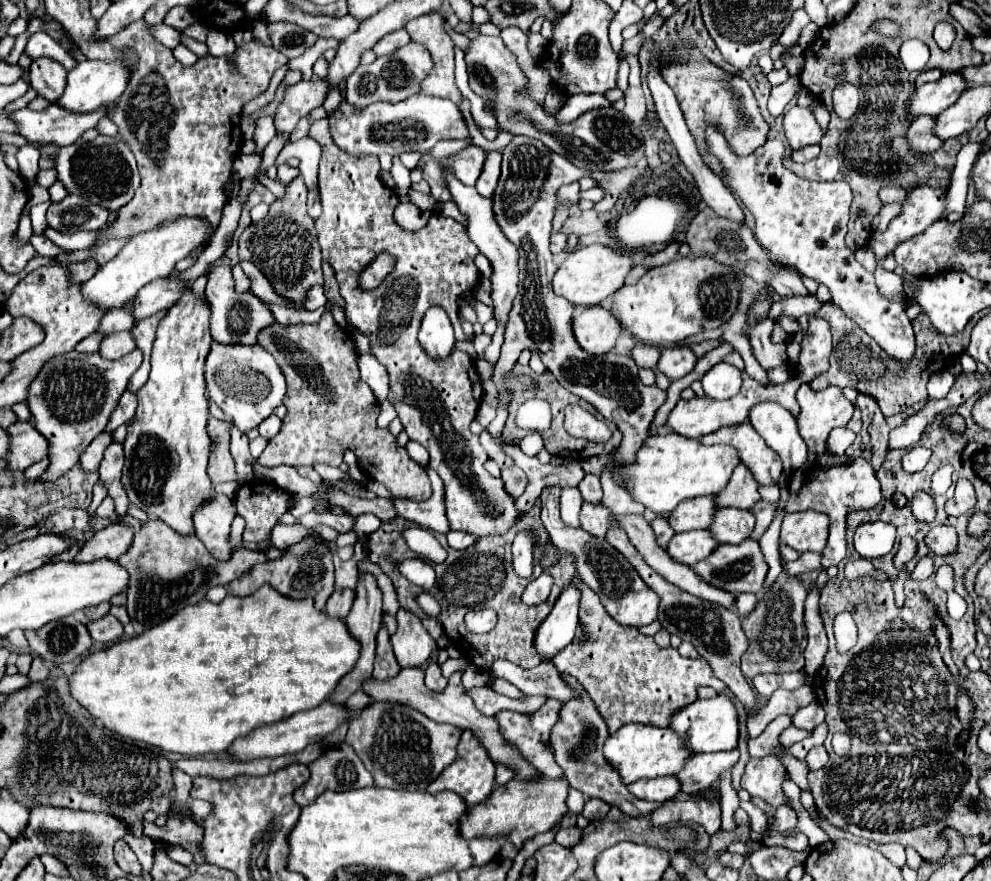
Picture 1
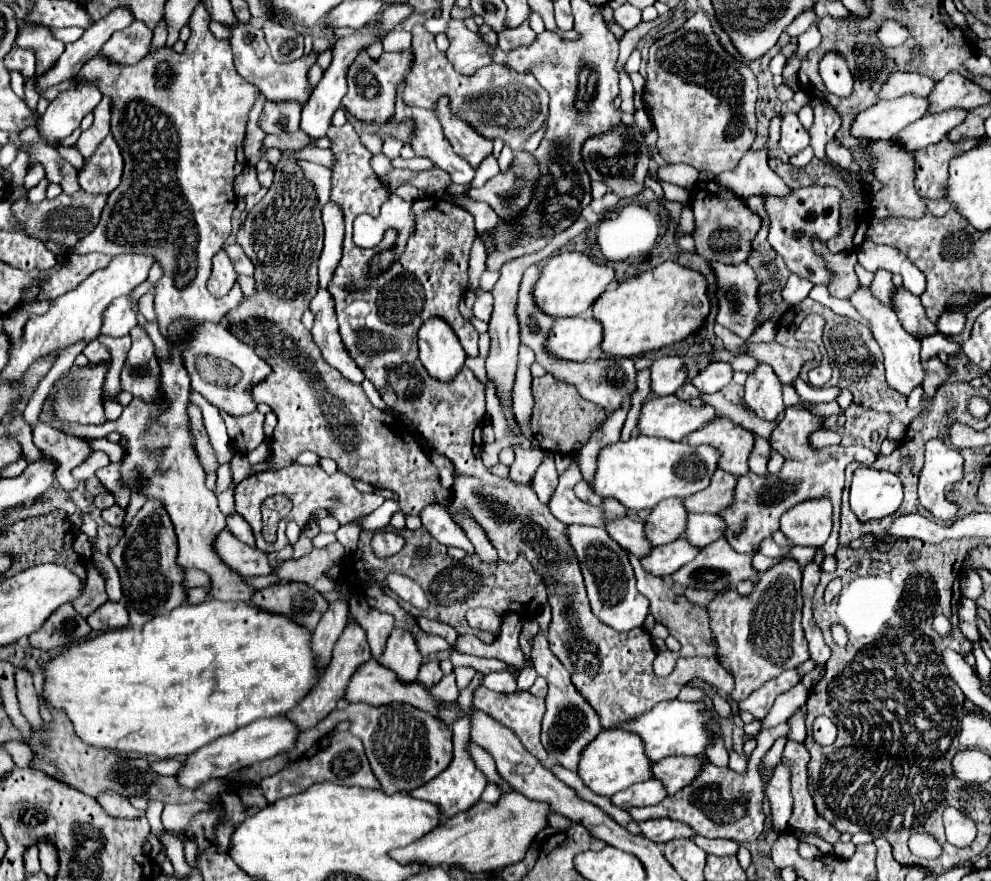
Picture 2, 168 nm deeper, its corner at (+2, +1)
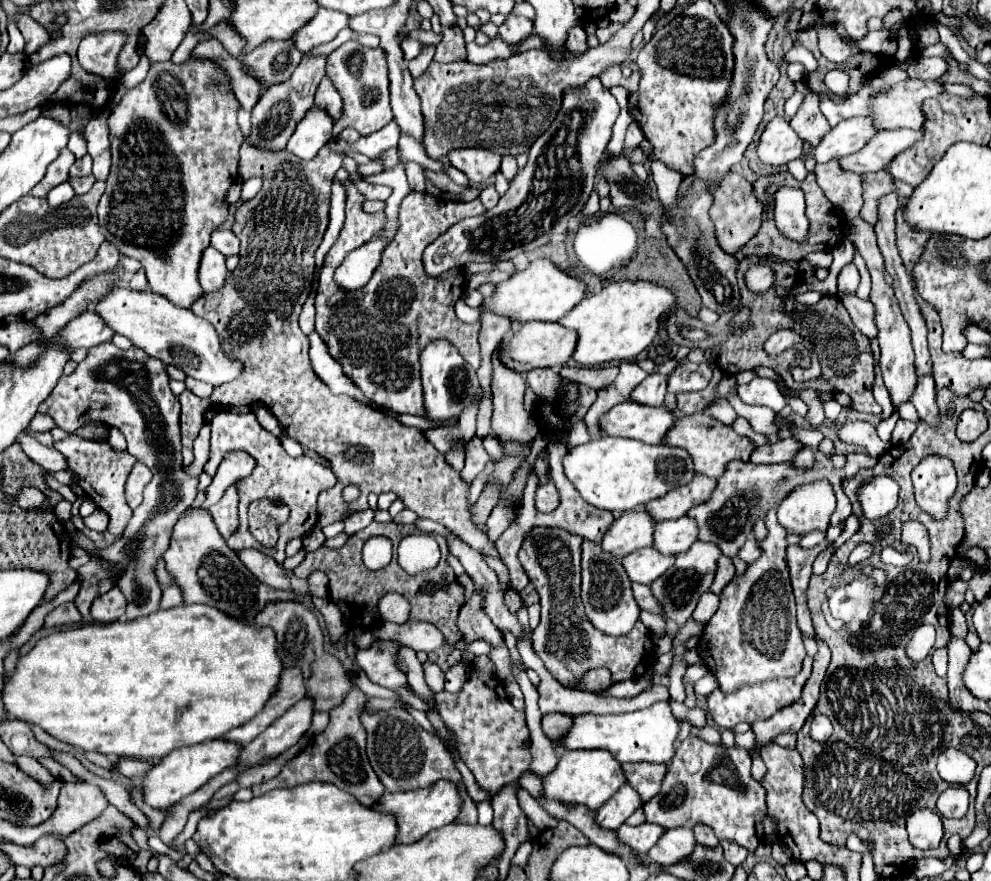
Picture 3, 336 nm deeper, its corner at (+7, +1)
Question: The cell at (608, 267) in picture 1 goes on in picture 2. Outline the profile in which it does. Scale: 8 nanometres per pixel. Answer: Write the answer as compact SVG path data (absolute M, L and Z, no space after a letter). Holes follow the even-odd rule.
M561 252L543 264L537 286L533 286L533 300L545 314L553 318L579 316L593 304L593 300L597 300L597 296L601 296L601 292L605 292L611 282L611 266L597 264L581 252Z

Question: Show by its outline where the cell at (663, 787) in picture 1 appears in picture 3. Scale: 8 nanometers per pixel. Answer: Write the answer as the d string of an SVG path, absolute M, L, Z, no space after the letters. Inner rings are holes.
M624 784L606 804L602 804L596 810L596 822L602 828L618 830L624 824L624 820L628 816L632 816L642 804L644 802L642 802L640 794L630 784Z

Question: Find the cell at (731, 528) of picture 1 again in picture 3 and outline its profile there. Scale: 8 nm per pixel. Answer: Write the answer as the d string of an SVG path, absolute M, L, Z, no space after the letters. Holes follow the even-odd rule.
M690 516L664 520L656 524L654 548L664 554L686 552L698 540L698 524Z

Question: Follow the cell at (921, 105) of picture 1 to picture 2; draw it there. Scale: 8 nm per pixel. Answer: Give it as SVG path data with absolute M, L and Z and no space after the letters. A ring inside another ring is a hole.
M901 96L897 100L883 100L877 102L873 106L869 106L867 110L859 112L853 120L851 126L851 136L855 138L865 138L865 140L891 140L897 132L901 132L903 128L907 128L911 122L919 120L927 110L927 98L915 98L915 96Z

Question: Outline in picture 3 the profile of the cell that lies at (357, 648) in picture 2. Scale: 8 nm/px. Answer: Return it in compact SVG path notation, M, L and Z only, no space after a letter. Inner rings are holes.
M302 698L286 714L282 714L272 726L268 726L260 736L244 746L240 762L256 764L262 758L274 758L294 746L312 724L314 700Z

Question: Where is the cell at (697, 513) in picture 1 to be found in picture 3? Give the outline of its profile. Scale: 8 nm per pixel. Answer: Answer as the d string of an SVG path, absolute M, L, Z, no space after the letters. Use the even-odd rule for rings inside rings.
M624 512L614 520L612 528L606 532L602 546L606 552L612 552L616 558L622 558L638 548L654 544L656 520L650 512Z

